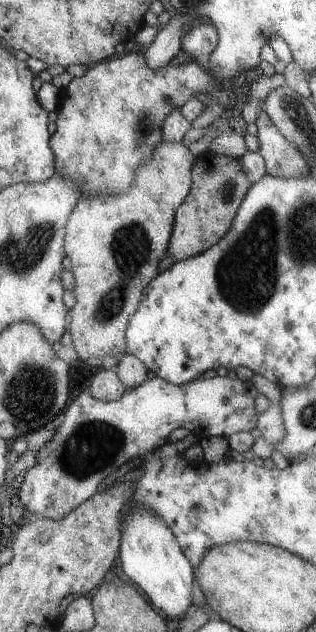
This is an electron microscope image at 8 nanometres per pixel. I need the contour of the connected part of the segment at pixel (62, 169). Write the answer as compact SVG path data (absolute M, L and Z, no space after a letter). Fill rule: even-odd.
M131 52L114 55L88 67L82 76L72 77L60 92L61 99L55 118L55 131L50 134L49 148L53 153L54 170L63 179L80 189L81 196L96 197L108 193L120 195L134 179L136 170L152 155L154 146L162 140L161 125L171 109L180 106L192 94L216 91L219 83L200 62L167 63L152 69L147 66L143 53Z

